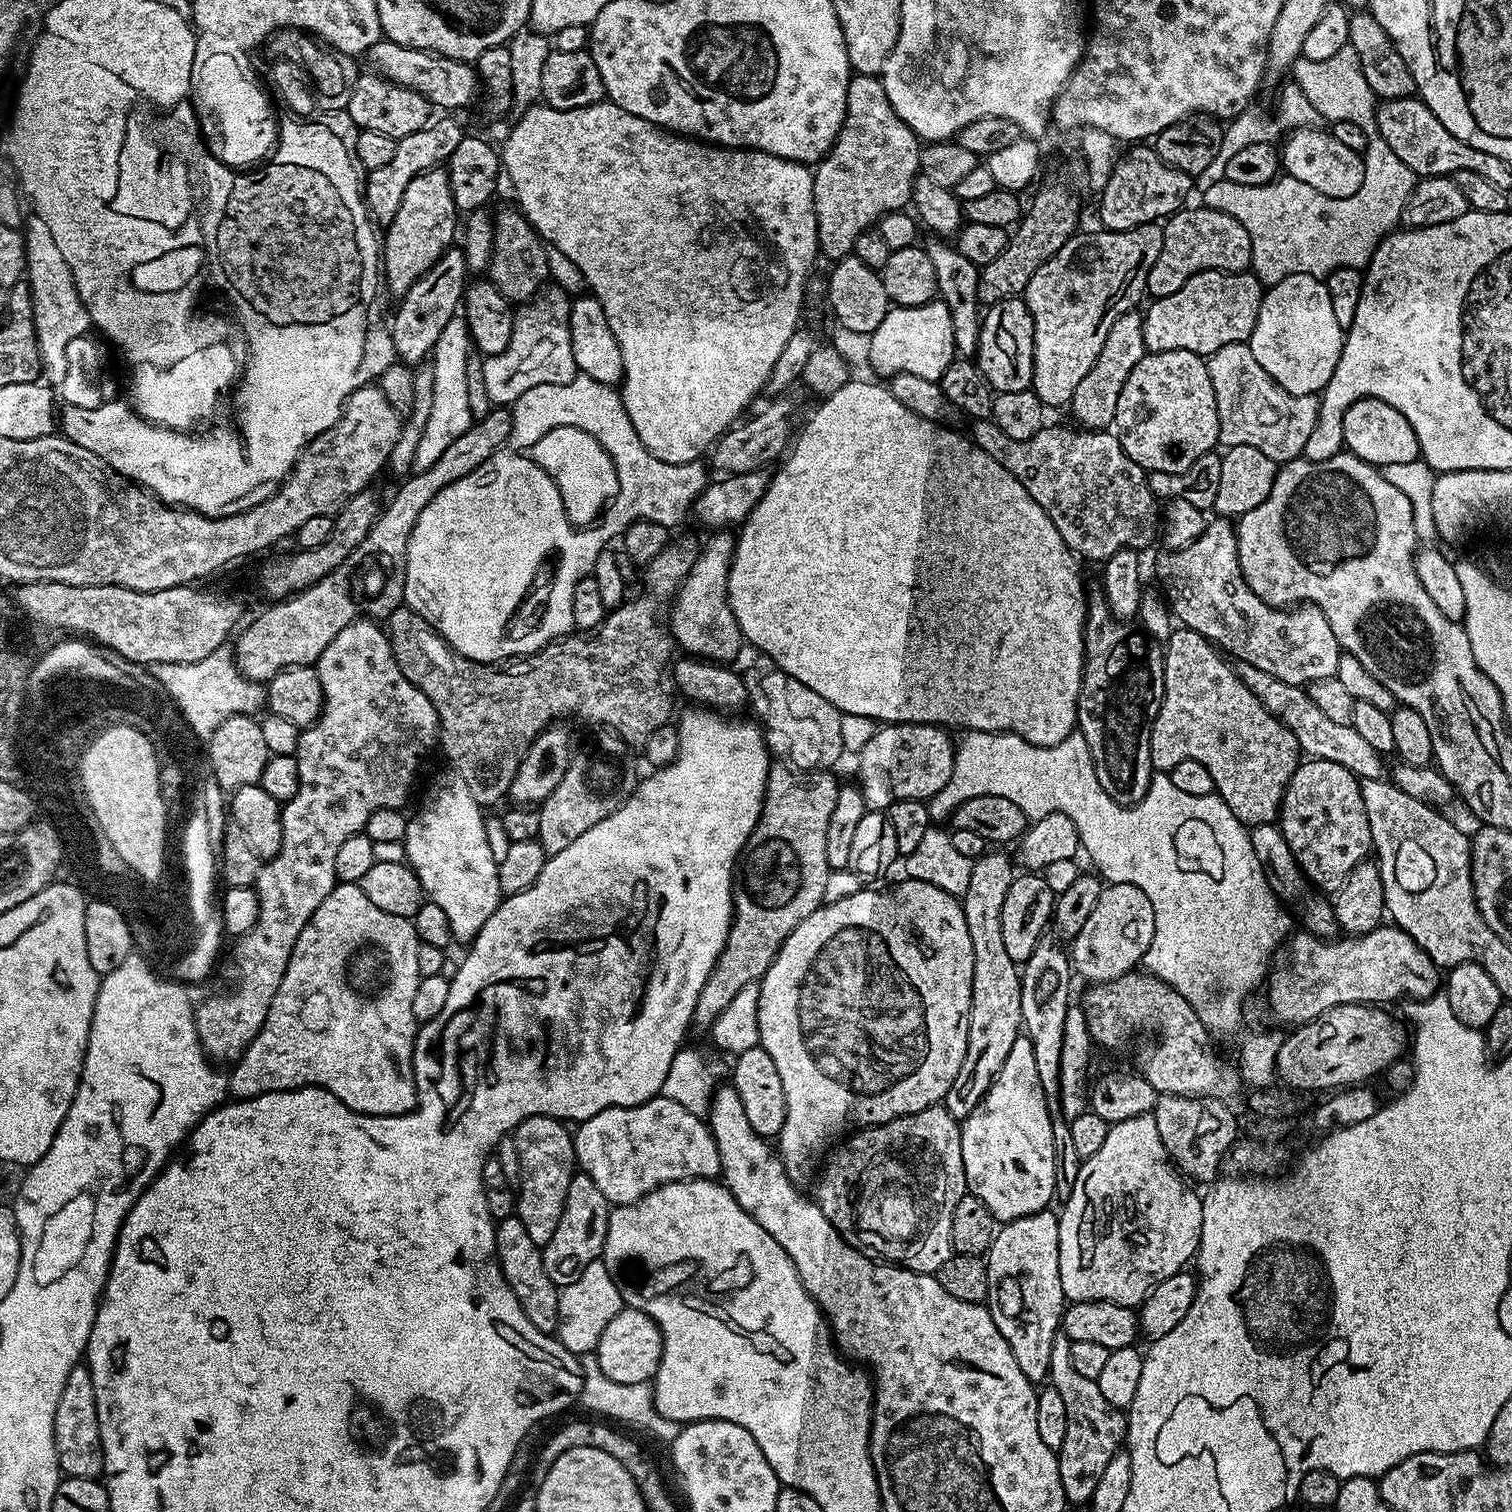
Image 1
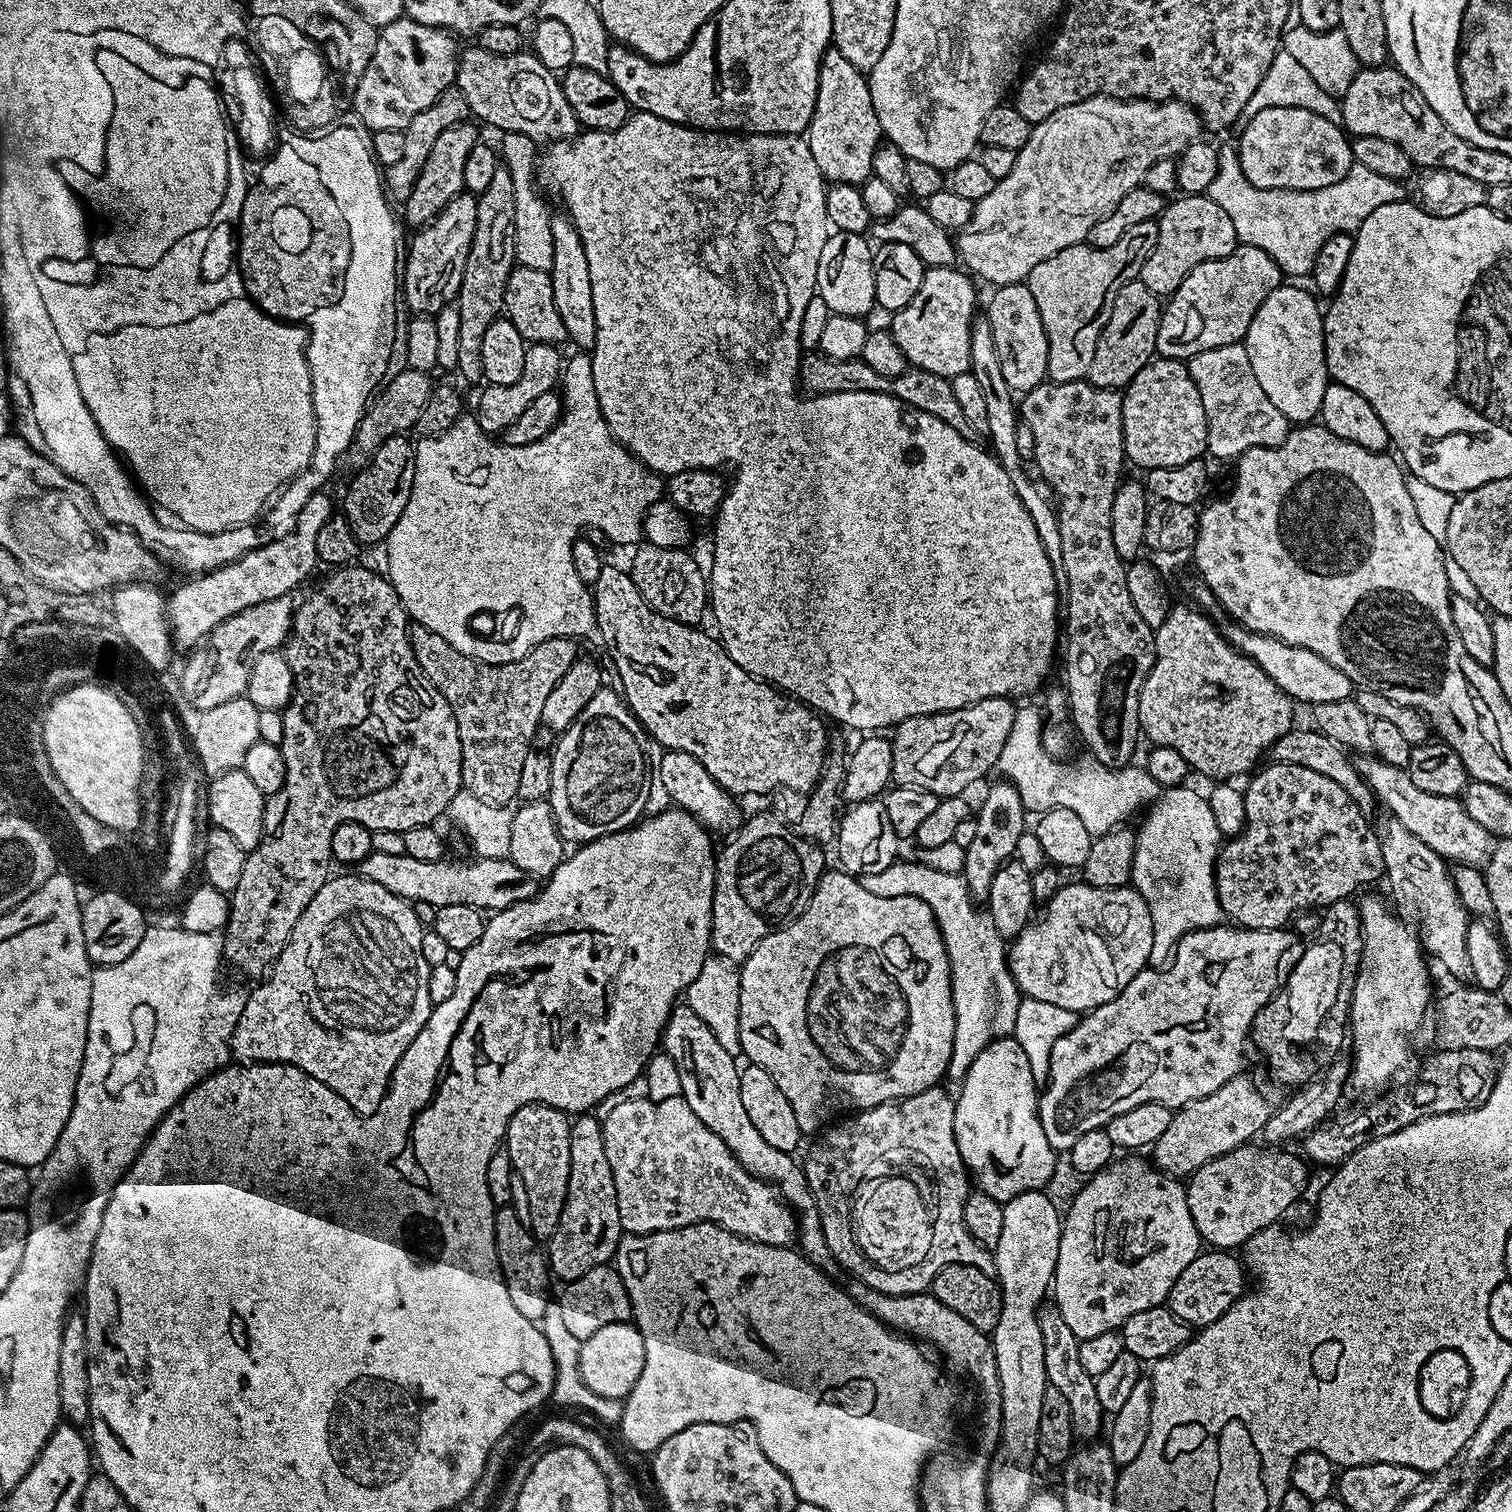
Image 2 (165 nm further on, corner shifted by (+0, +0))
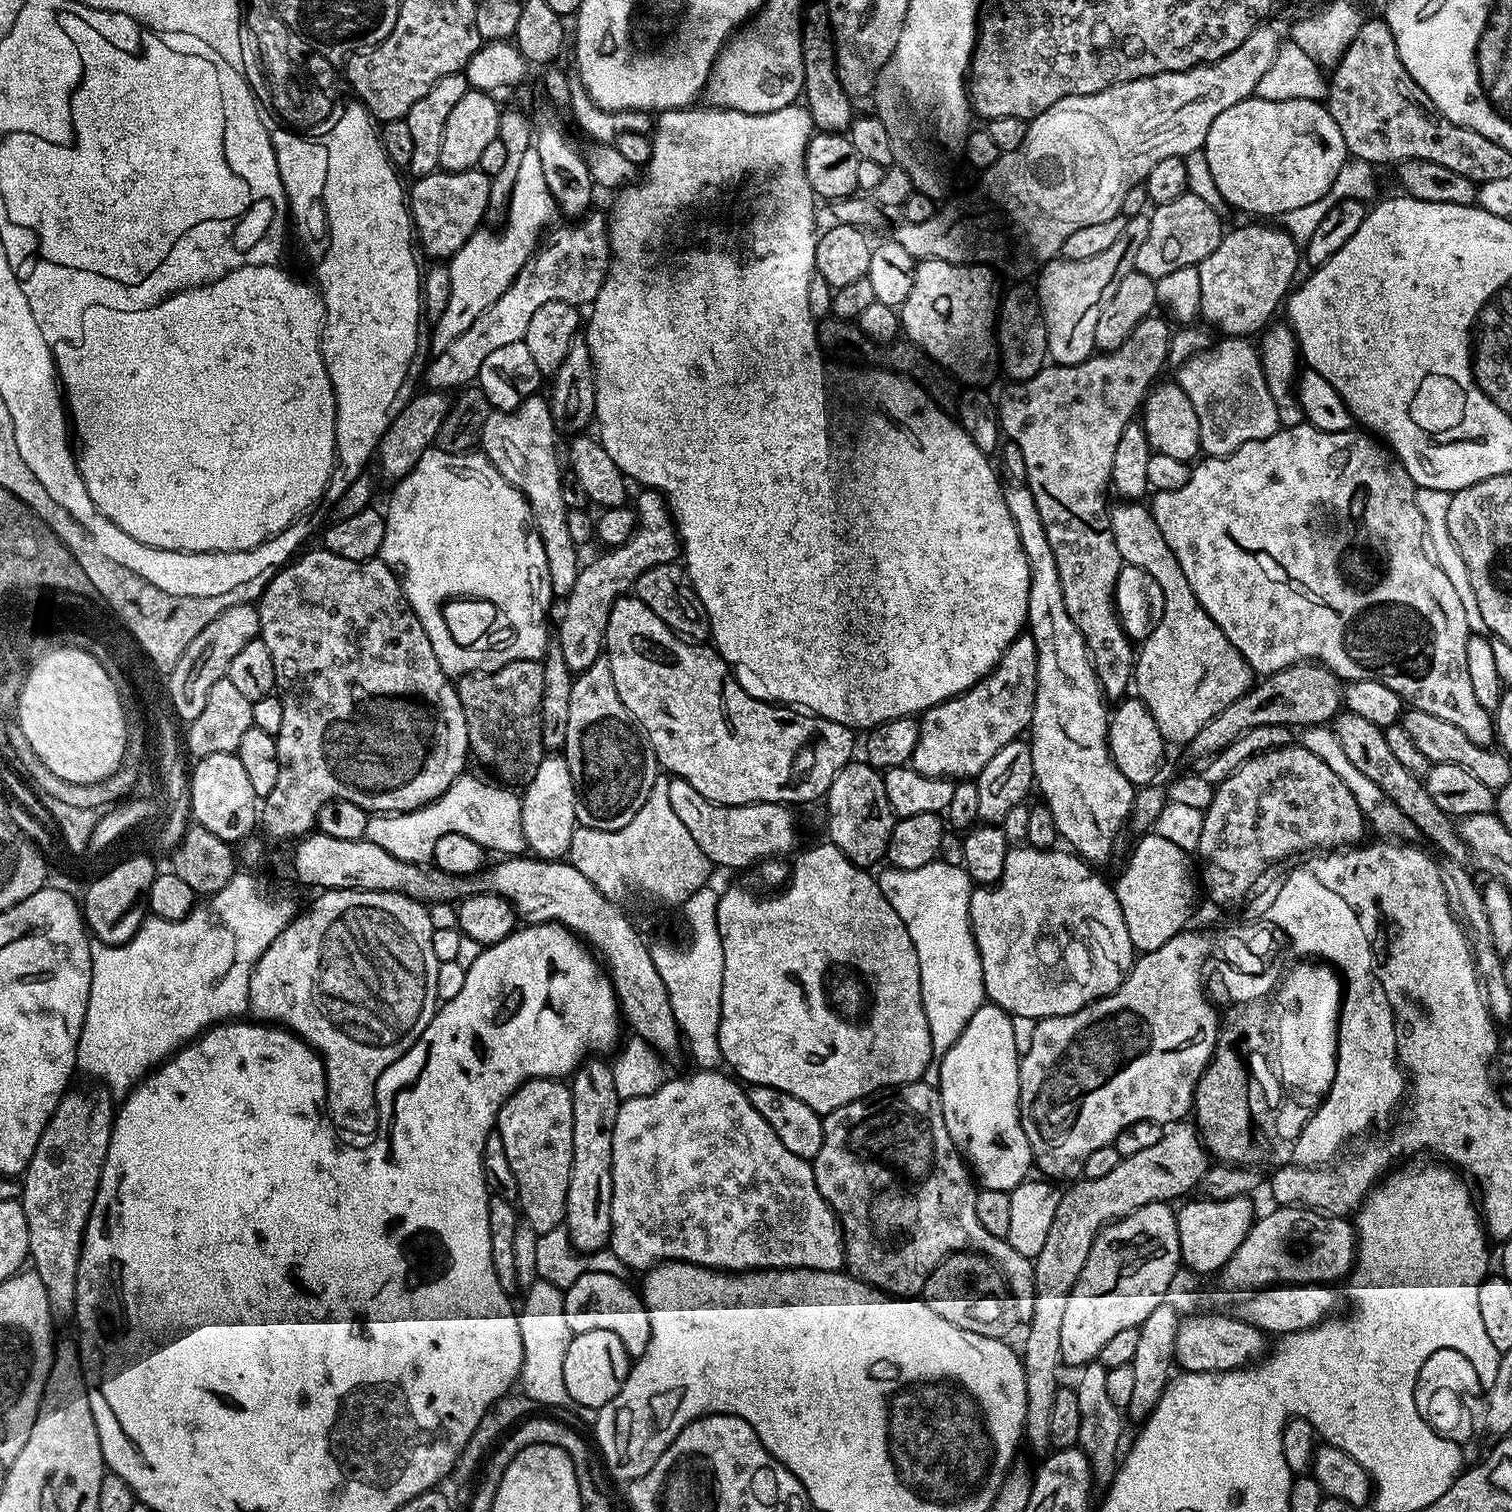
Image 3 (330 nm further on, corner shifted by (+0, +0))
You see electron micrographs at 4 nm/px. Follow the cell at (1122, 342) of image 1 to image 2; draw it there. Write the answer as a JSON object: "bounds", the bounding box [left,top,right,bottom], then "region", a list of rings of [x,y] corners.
{"bounds":[1086,280,1161,388],"region":[[[1141,280],[1126,282],[1114,298],[1114,306],[1110,310],[1110,318],[1106,318],[1106,326],[1102,326],[1102,334],[1098,334],[1098,346],[1094,346],[1094,359],[1086,377],[1088,383],[1099,388],[1127,388],[1134,374],[1138,374],[1138,370],[1157,355],[1161,311],[1161,297],[1155,296]]]}

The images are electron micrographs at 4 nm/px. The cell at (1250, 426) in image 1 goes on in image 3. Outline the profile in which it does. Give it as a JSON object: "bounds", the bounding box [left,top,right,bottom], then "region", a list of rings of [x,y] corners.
{"bounds":[1175,338,1282,456],"region":[[[1220,338],[1204,352],[1175,369],[1175,383],[1186,390],[1198,414],[1200,446],[1208,456],[1228,456],[1238,446],[1270,438],[1282,427],[1278,410],[1266,386],[1257,345],[1248,338]]]}

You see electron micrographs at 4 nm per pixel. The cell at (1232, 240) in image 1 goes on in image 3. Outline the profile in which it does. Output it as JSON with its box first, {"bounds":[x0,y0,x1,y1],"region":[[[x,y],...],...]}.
{"bounds":[1135,191,1226,281],"region":[[[1189,191],[1174,198],[1174,202],[1155,205],[1148,216],[1150,234],[1146,234],[1146,242],[1138,246],[1135,271],[1157,281],[1166,278],[1166,274],[1174,274],[1174,270],[1197,267],[1210,258],[1210,254],[1218,250],[1218,242],[1226,231],[1225,225],[1220,225],[1216,210],[1213,205],[1202,202],[1198,194]]]}

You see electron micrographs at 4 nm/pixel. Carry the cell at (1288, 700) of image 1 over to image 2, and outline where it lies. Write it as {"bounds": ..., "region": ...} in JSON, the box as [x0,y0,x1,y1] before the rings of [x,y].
{"bounds":[1354,754,1497,869],"region":[[[1372,754],[1357,755],[1354,763],[1377,801],[1381,805],[1385,804],[1392,811],[1389,813],[1395,820],[1402,822],[1410,834],[1422,838],[1430,850],[1444,857],[1445,861],[1457,860],[1455,863],[1460,866],[1483,869],[1488,865],[1497,841],[1486,830],[1482,830],[1482,826],[1470,818],[1470,814],[1466,814],[1463,803],[1457,797],[1426,794],[1426,790],[1418,790],[1418,786],[1410,782],[1407,770],[1390,766]]]}

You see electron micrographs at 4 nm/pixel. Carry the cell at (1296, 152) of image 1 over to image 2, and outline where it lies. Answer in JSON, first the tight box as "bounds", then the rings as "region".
{"bounds":[1238,108,1352,190],"region":[[[1272,108],[1262,110],[1250,118],[1249,124],[1239,133],[1238,159],[1242,174],[1254,186],[1266,190],[1322,190],[1322,186],[1334,186],[1352,167],[1352,145],[1345,129],[1328,122],[1326,117],[1310,110],[1296,108]]]}

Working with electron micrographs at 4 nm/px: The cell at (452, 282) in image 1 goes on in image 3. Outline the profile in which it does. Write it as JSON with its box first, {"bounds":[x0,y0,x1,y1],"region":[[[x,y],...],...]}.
{"bounds":[406,167,491,258],"region":[[[479,167],[461,172],[437,170],[413,179],[406,199],[412,217],[412,227],[419,247],[432,258],[450,258],[485,223],[484,212],[490,199],[491,176]]]}

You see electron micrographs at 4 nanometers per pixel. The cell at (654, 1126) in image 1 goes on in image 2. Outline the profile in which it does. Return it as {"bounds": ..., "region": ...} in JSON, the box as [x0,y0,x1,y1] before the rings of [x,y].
{"bounds":[602,1096,797,1248],"region":[[[680,1096],[666,1098],[665,1101],[660,1102],[648,1099],[625,1102],[622,1106],[613,1108],[609,1116],[602,1120],[602,1123],[604,1125],[604,1141],[606,1142],[606,1159],[610,1161],[610,1170],[614,1170],[614,1190],[618,1190],[618,1218],[620,1227],[625,1233],[645,1236],[651,1232],[685,1228],[691,1224],[717,1224],[742,1238],[753,1240],[755,1244],[769,1244],[783,1248],[791,1245],[797,1239],[797,1214],[784,1202],[779,1191],[772,1184],[765,1180],[759,1180],[757,1176],[752,1176],[745,1170],[738,1162],[738,1158],[734,1158],[734,1154],[728,1149],[726,1142],[722,1142],[722,1138],[718,1138],[718,1134],[714,1134],[709,1128],[702,1126],[698,1114],[694,1114],[694,1110],[690,1110],[690,1106],[686,1106],[686,1102]]]}

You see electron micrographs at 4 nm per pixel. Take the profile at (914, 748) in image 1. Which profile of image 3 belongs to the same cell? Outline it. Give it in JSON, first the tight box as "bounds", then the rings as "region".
{"bounds":[910,638,1036,778],"region":[[[1017,638],[1005,648],[1000,663],[983,680],[976,681],[967,692],[927,709],[922,716],[924,721],[921,719],[918,724],[920,737],[910,761],[911,767],[916,767],[920,771],[917,773],[924,778],[979,777],[986,762],[1032,723],[1032,707],[1036,701],[1036,657],[1036,643],[1031,638]]]}

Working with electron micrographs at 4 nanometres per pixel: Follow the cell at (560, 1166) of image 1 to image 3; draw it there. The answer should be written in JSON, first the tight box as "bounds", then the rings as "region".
{"bounds":[495,1078,574,1232],"region":[[[541,1078],[527,1080],[519,1084],[506,1098],[496,1115],[495,1131],[500,1133],[502,1147],[506,1150],[506,1158],[510,1162],[510,1170],[514,1170],[514,1178],[518,1182],[518,1212],[523,1223],[537,1232],[549,1232],[561,1227],[566,1214],[566,1190],[570,1186],[570,1166],[572,1165],[572,1147],[574,1146],[574,1106],[572,1105],[571,1087],[560,1078]]]}

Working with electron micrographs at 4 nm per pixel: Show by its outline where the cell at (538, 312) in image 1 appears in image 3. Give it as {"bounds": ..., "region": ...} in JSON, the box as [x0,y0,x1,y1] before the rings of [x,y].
{"bounds":[479,394,578,590],"region":[[[537,394],[528,396],[512,412],[489,411],[480,431],[479,447],[483,455],[513,484],[528,501],[531,523],[540,531],[544,560],[548,563],[546,575],[553,589],[567,590],[574,586],[578,563],[578,545],[570,538],[568,529],[569,505],[564,505],[564,488],[560,485],[560,460],[556,457],[556,436],[552,411],[547,399]]]}

